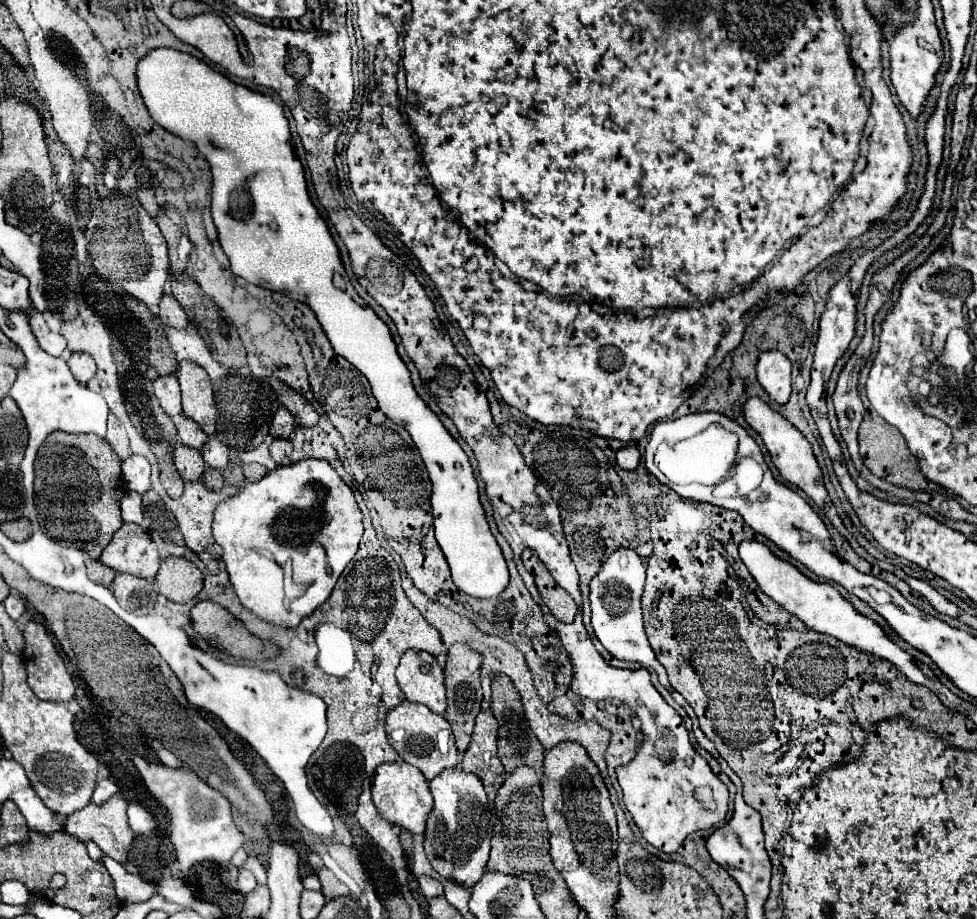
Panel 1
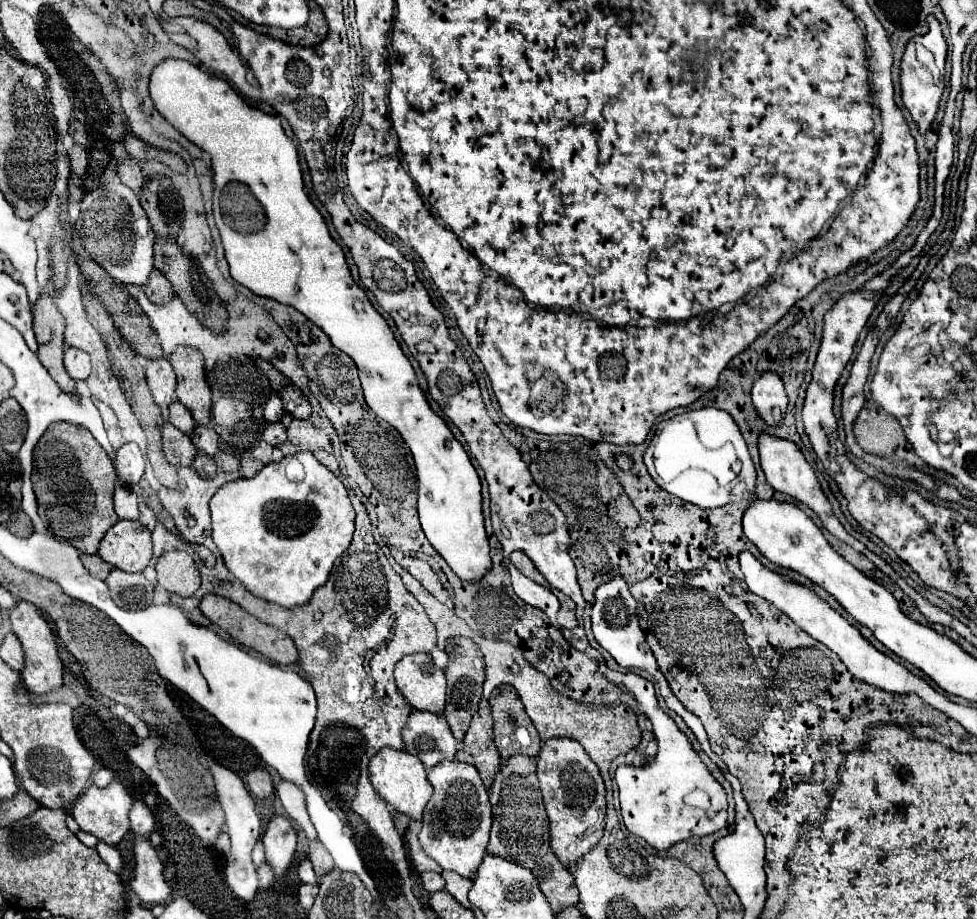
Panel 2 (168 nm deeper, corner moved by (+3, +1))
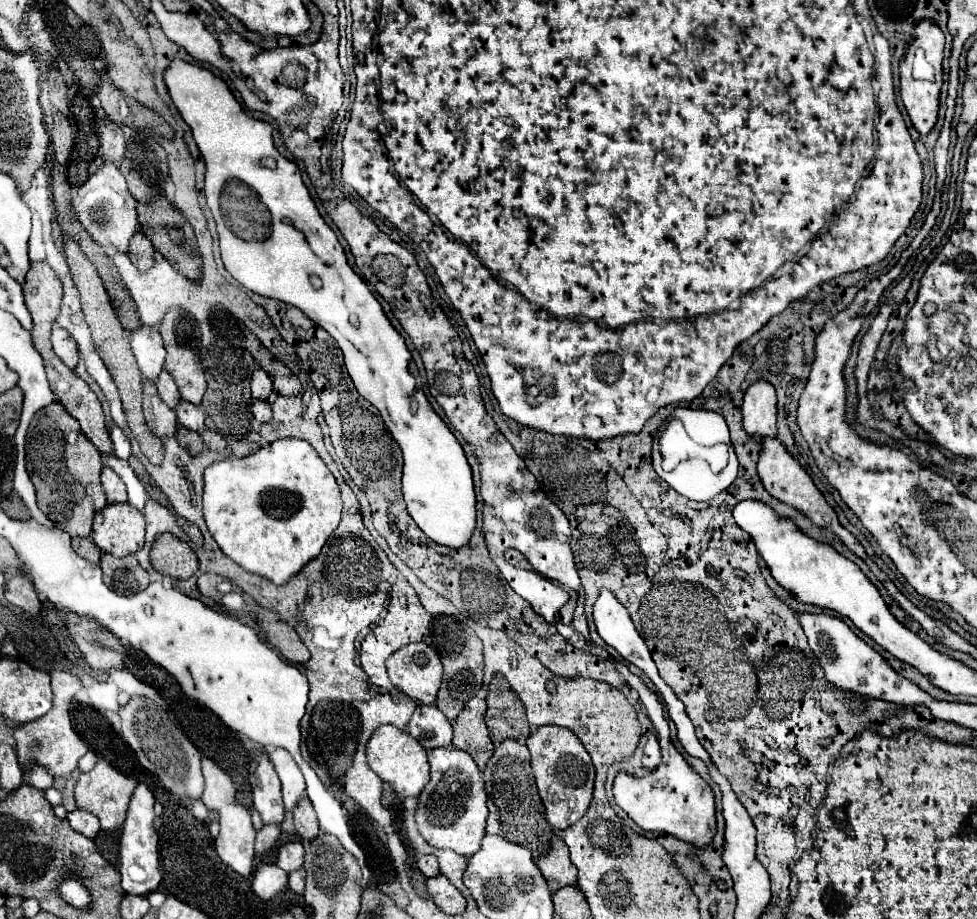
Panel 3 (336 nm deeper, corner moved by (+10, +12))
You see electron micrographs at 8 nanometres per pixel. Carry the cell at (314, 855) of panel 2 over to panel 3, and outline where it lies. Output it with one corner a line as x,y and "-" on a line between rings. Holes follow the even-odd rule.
305,798
299,808
295,808
295,828
297,834
303,838
303,842
311,842
319,836
319,822
315,816
315,810
311,808
311,802

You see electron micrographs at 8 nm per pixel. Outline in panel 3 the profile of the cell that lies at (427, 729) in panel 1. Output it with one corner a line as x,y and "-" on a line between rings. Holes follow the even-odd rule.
417,706
415,714
407,724
407,732
425,748
433,750
439,746
449,746
453,728
449,720
437,706

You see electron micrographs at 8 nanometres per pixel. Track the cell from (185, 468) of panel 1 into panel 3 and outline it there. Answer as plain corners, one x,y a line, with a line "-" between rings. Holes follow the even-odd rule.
147,378
143,380
143,412
145,412
145,420
147,420
149,430
157,438
163,440
163,438
175,436
177,416
171,408
167,408
167,404
163,404
163,400
159,400
155,384
147,382

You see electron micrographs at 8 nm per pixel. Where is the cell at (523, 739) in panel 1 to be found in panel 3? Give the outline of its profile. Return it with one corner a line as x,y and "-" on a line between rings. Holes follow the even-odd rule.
495,674
495,678
489,684
487,690
487,728
491,732
491,738
495,744
501,744
507,738
525,742
531,734
531,726
525,718
525,708
519,696
511,690
507,680
503,680
501,674

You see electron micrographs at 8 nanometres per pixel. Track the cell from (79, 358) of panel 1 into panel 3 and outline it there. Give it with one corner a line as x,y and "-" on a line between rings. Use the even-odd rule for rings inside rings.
53,328
51,342
53,342
55,354
63,360
63,364
69,366
69,368
75,368
77,366
77,360
79,360
77,342
63,328

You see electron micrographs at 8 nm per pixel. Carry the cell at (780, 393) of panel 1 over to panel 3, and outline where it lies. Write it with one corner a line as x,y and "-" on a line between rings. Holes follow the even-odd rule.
757,380
745,390
743,398
743,428
749,434
775,436
777,418
777,394
775,386
767,380

